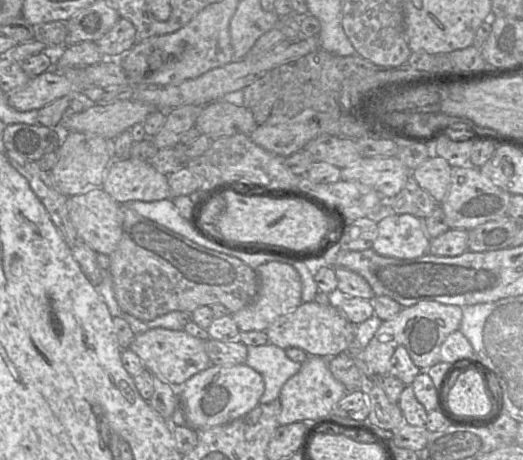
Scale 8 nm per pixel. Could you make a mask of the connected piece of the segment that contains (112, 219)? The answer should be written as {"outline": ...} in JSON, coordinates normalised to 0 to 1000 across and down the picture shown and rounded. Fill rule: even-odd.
{"outline":[[[195,409],[174,411],[164,420],[130,428],[128,454],[151,513],[180,546],[208,557],[222,541],[235,509],[233,448]]]}

